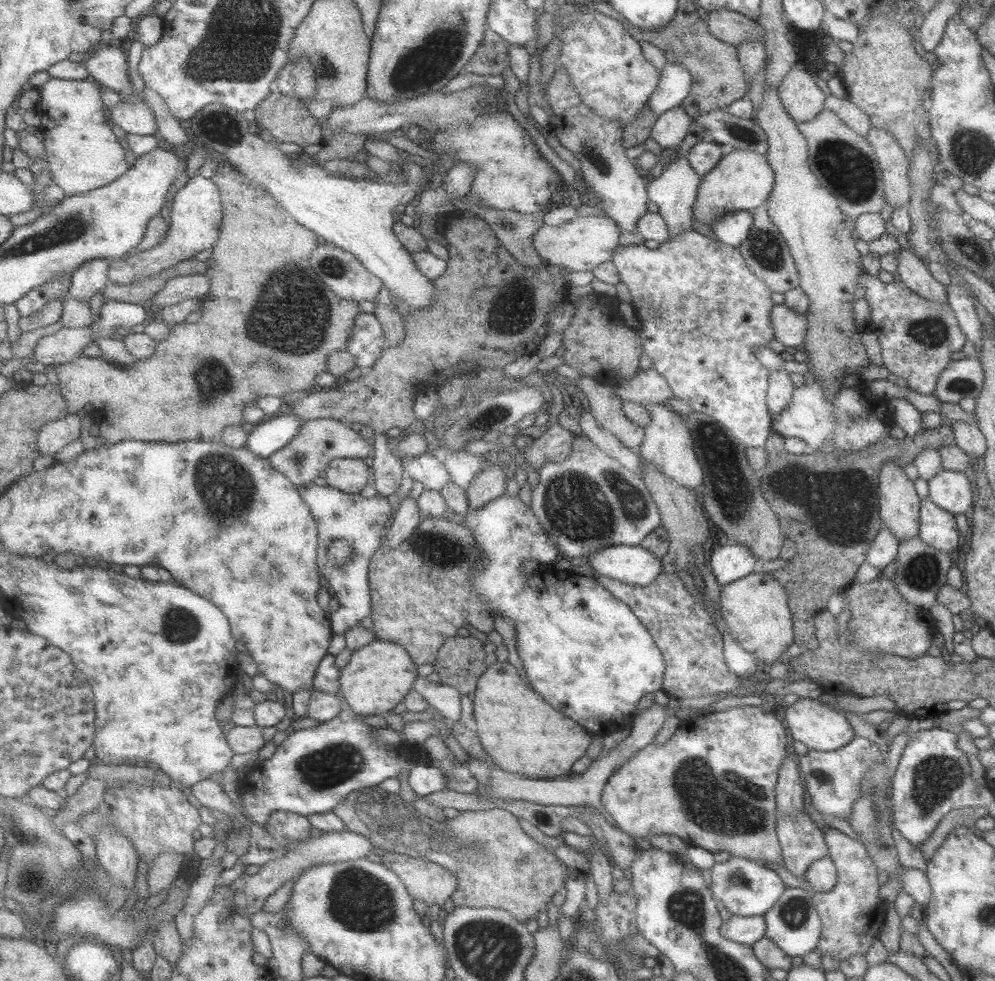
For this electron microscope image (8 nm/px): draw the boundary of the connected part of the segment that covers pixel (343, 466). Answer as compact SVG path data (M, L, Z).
M337 458L327 471L328 484L358 494L370 484L371 461L363 458Z

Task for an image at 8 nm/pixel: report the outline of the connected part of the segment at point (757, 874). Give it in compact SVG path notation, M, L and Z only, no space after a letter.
M730 857L725 862L714 863L711 872L711 891L725 914L763 915L778 902L787 889L782 878L763 861Z

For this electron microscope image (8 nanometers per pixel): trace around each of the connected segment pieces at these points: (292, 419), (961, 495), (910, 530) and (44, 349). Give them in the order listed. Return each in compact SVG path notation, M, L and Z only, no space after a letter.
M295 413L272 417L253 429L246 447L264 458L270 458L282 447L288 446L290 441L302 432L302 426L306 422L308 421Z
M942 469L927 480L928 497L940 508L952 514L969 514L974 504L974 492L965 473Z
M888 461L879 472L879 511L883 524L902 540L919 536L921 499L912 481L899 464Z
M64 327L56 334L45 336L35 350L34 360L50 366L74 362L93 340L93 329L89 327Z

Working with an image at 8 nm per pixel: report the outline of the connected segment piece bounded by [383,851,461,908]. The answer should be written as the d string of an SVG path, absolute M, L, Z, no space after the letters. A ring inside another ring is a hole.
M386 852L383 863L397 872L409 887L409 891L418 901L424 901L427 907L444 907L453 899L461 882L443 863L433 859L413 857L400 852Z

